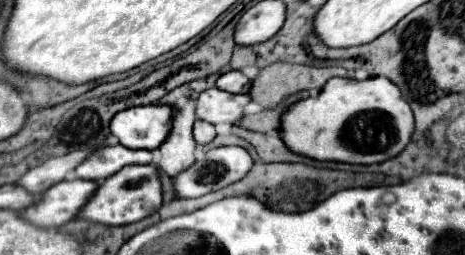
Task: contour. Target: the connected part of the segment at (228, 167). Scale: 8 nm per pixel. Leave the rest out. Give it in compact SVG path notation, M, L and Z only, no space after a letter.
M215 147L205 159L195 161L189 169L173 177L175 195L181 199L201 197L229 183L239 181L251 169L253 159L243 147Z

